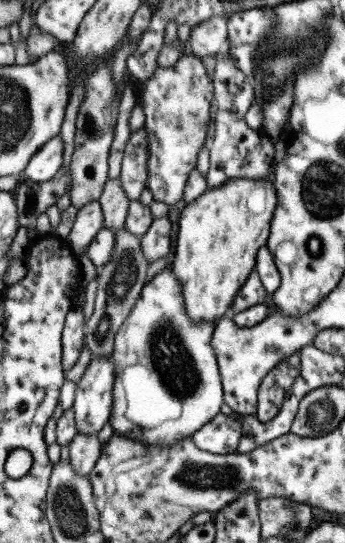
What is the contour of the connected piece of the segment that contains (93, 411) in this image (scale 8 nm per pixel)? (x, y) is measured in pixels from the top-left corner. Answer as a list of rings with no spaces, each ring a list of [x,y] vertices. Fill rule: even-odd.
[[[93,356],[76,383],[71,409],[76,431],[95,434],[108,421],[112,404],[114,365],[109,357]]]

